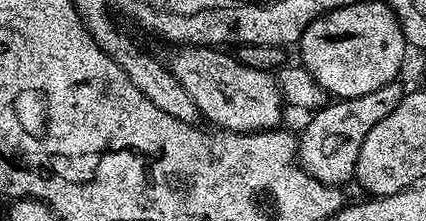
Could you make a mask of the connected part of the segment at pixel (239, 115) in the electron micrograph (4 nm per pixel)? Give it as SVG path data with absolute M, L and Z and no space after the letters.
M178 45L170 53L168 68L188 91L199 114L211 121L211 126L227 133L261 133L263 129L277 129L283 124L284 102L273 72L256 71L244 67L233 52L209 45Z

